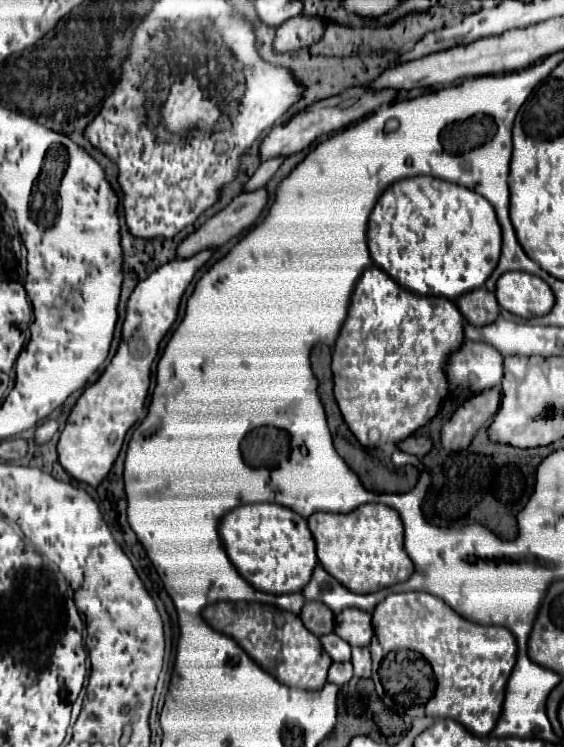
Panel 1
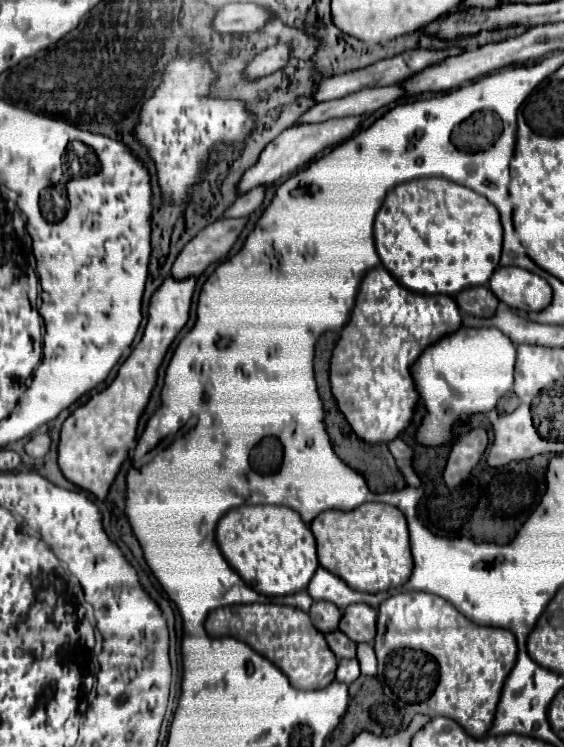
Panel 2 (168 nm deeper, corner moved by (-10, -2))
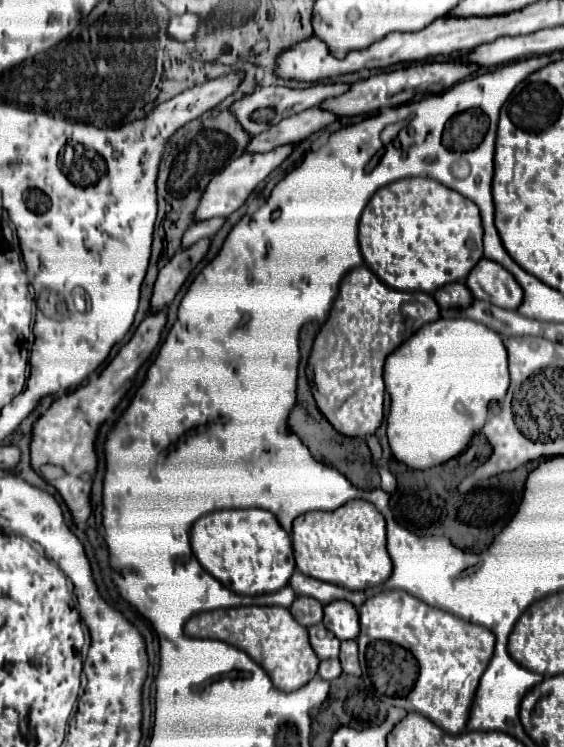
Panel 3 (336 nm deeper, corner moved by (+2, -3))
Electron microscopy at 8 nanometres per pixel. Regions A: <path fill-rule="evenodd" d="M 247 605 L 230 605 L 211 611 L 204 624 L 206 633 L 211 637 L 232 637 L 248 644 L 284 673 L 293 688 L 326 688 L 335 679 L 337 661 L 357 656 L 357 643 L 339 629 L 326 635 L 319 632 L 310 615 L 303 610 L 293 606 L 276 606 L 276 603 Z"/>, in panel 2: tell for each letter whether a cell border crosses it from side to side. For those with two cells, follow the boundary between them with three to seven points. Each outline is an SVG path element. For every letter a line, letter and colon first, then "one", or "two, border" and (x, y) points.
A: two, border (325, 635), (324, 638), (327, 646), (337, 660)

